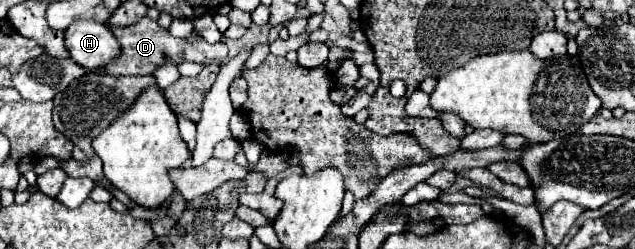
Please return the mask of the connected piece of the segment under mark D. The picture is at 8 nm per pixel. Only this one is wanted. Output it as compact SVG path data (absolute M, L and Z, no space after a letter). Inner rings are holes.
M143 17L131 27L109 27L109 29L113 31L115 39L119 41L121 53L107 67L97 67L95 71L87 71L87 73L97 73L97 75L103 75L103 73L105 75L153 75L165 63L175 63L175 65L179 65L183 61L209 63L213 59L225 59L227 57L227 45L223 41L207 43L205 39L197 39L197 41L177 39L151 17Z

